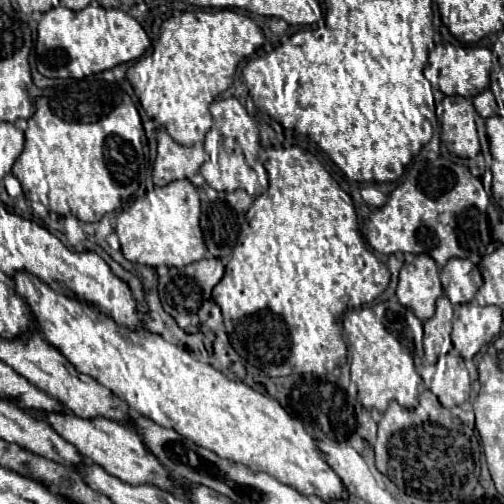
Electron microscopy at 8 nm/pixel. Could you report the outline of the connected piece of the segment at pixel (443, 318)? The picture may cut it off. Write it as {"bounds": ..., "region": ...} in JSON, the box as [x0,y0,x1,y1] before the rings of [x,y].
{"bounds":[423,296,453,364],"region":[[[441,296],[437,300],[435,316],[423,322],[423,346],[425,346],[425,360],[429,364],[435,364],[437,358],[445,352],[449,352],[451,346],[451,320],[453,320],[453,306],[447,296]]]}

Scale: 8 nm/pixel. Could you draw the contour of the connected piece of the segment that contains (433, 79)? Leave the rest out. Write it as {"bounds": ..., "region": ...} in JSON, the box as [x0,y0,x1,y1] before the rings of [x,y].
{"bounds":[424,43,492,98],"region":[[[441,43],[429,53],[428,63],[424,75],[431,85],[447,96],[459,94],[465,98],[473,98],[489,88],[492,68],[492,52],[483,46],[454,46],[450,43]]]}

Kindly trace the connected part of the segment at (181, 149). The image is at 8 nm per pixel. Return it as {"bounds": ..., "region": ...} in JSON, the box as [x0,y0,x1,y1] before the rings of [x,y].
{"bounds":[153,130,205,186],"region":[[[165,130],[157,134],[157,160],[153,166],[153,184],[165,186],[173,180],[191,178],[205,162],[203,144],[181,146]]]}

